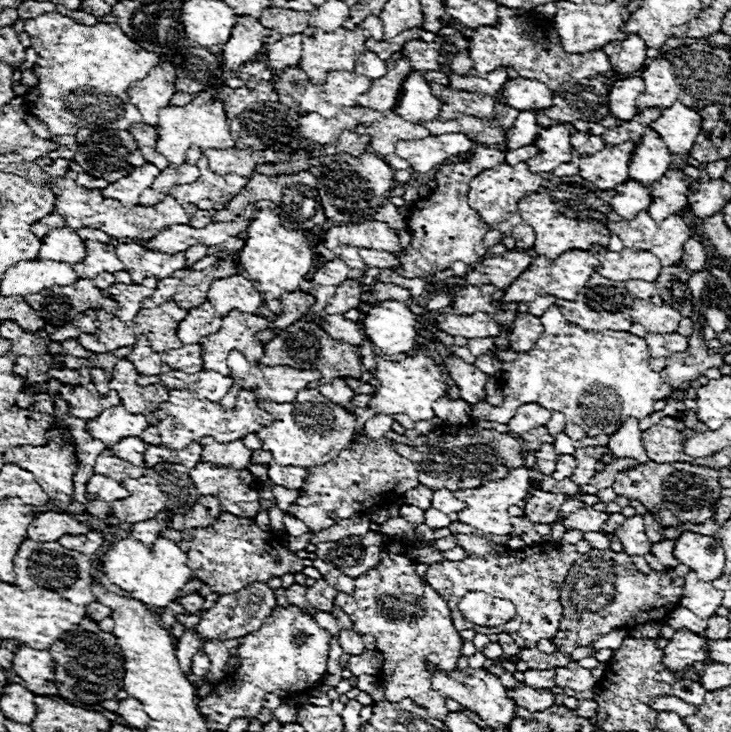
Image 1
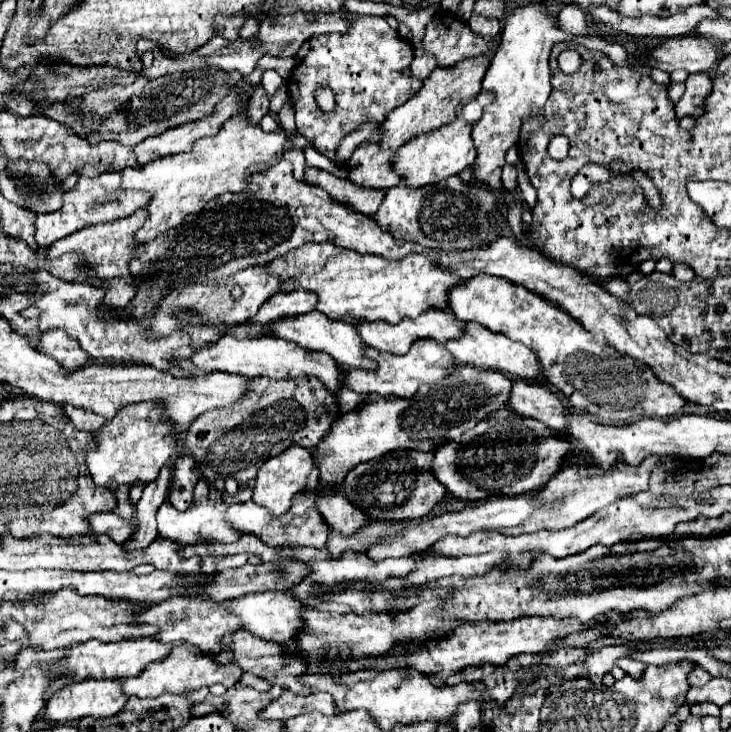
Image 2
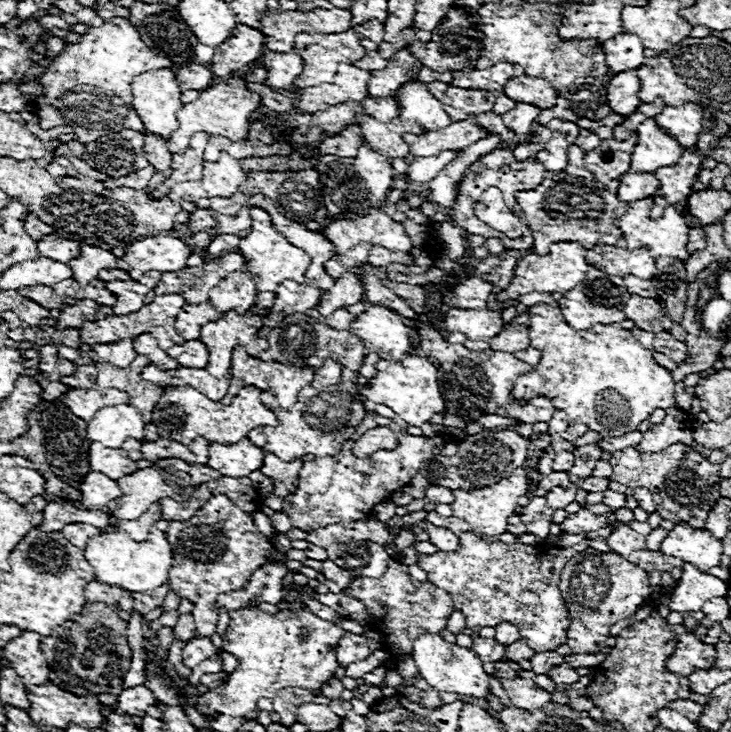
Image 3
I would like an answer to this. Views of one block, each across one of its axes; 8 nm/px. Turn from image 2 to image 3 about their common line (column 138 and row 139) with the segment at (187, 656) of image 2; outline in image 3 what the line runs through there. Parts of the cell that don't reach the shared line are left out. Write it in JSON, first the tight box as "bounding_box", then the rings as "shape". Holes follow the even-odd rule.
{"bounding_box":[656,102,704,148],"shape":[[[686,102],[682,106],[666,106],[656,120],[678,140],[678,144],[682,144],[682,148],[690,148],[696,146],[702,130],[702,112],[704,110],[698,104]]]}

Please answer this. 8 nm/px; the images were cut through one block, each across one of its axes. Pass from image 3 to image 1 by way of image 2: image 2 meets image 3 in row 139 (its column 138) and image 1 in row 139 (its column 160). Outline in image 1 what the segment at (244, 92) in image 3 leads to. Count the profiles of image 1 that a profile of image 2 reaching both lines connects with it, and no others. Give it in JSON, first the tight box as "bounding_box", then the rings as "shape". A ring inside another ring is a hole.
{"bounding_box":[156,92,234,166],"shape":[[[202,92],[186,106],[170,106],[170,108],[162,110],[162,116],[158,122],[156,148],[162,156],[166,156],[166,160],[170,164],[176,164],[176,166],[184,162],[184,154],[190,146],[198,146],[200,150],[232,148],[234,140],[230,136],[230,128],[226,122],[228,122],[228,118],[222,108],[222,102],[218,102],[214,98],[208,100],[208,92]]]}

